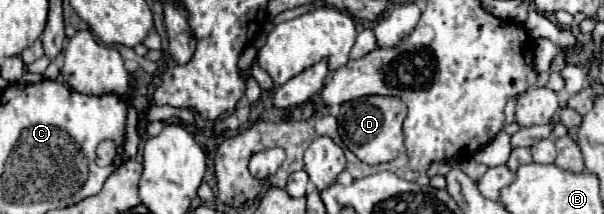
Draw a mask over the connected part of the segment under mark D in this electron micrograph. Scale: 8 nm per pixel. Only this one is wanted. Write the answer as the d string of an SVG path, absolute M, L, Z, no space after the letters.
M362 97L344 103L338 113L342 143L364 163L378 165L394 161L404 151L402 121L406 117L406 105L396 97Z

